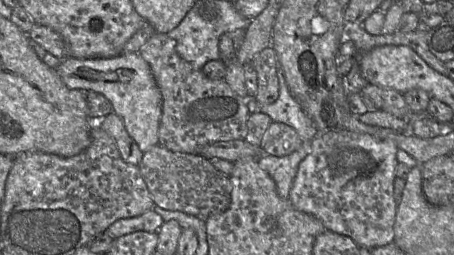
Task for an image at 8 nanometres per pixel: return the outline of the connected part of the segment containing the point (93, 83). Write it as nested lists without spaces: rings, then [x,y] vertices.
[[[139,52],[122,53],[112,58],[77,59],[68,56],[62,59],[56,71],[71,89],[104,95],[143,153],[159,143],[162,95],[149,64]]]

